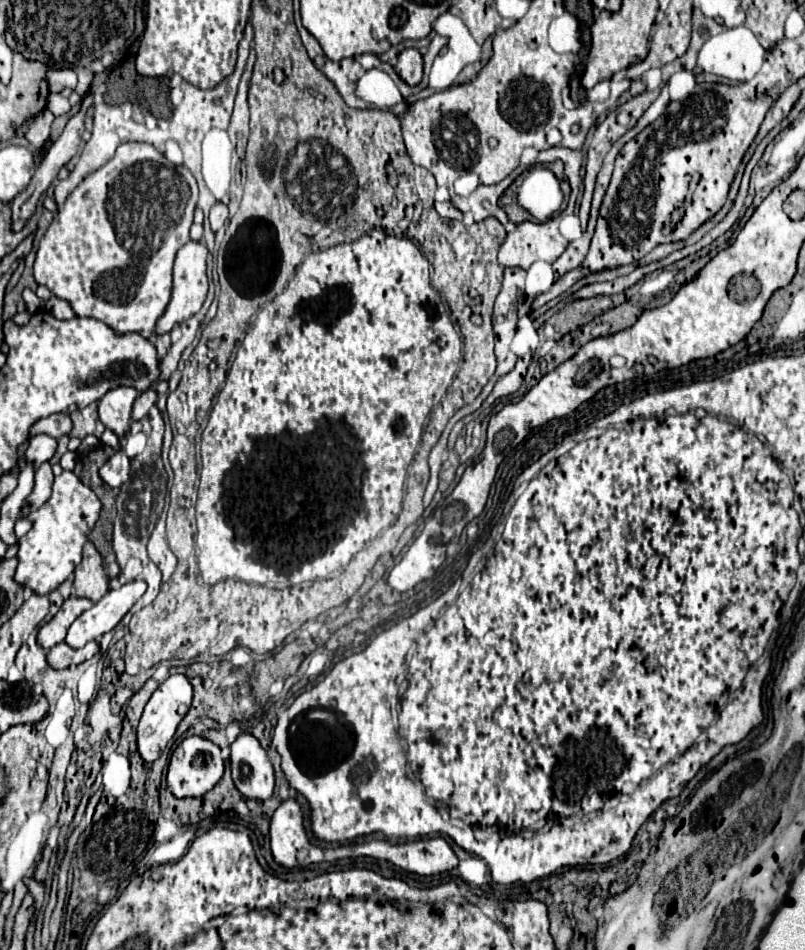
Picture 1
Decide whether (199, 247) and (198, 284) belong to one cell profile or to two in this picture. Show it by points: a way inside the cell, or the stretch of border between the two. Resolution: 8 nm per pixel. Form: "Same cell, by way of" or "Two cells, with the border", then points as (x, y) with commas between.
Same cell, by way of (192, 267)

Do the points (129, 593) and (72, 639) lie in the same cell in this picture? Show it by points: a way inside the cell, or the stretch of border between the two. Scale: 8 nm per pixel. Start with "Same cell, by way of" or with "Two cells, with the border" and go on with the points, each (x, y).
Same cell, by way of (83, 636)

